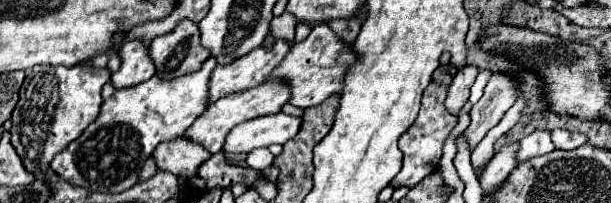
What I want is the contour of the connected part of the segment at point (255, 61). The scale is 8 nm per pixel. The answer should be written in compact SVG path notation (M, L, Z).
M284 38L274 40L270 48L264 44L250 50L238 58L238 62L230 62L230 66L216 66L214 74L210 76L210 102L216 102L222 96L228 96L238 90L248 90L264 82L278 62L288 54L290 42Z

